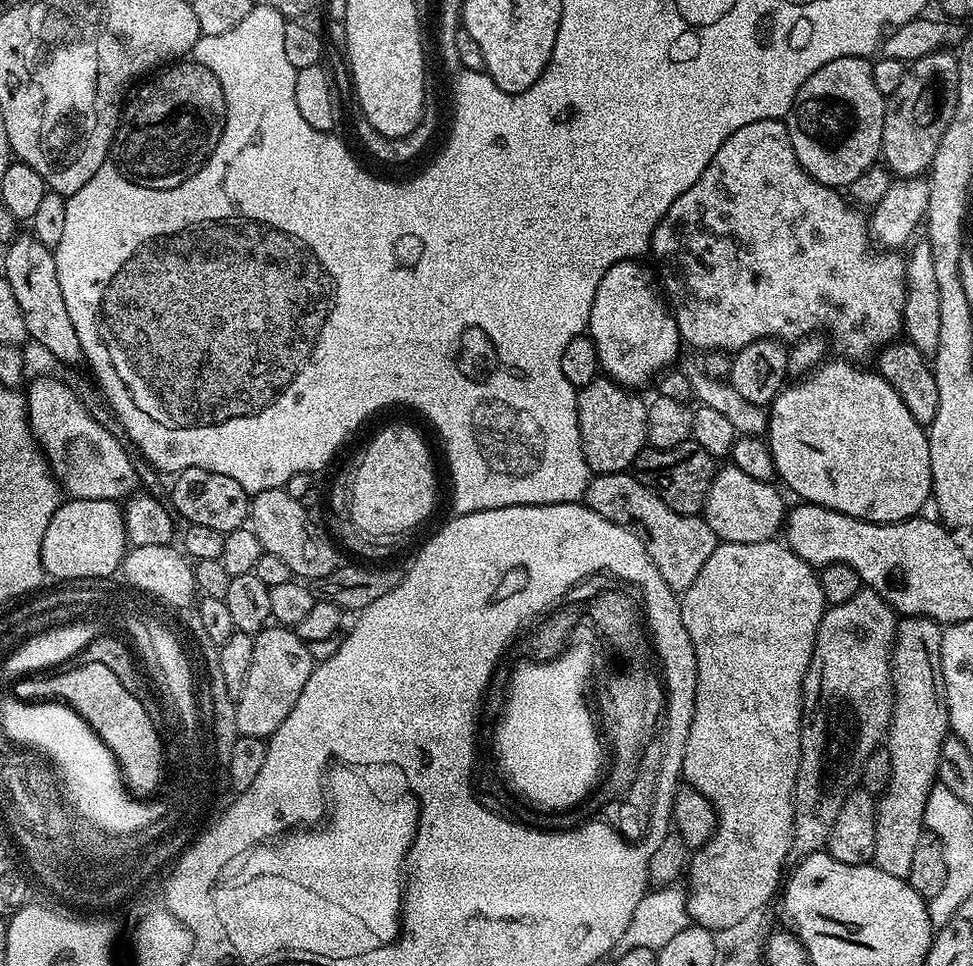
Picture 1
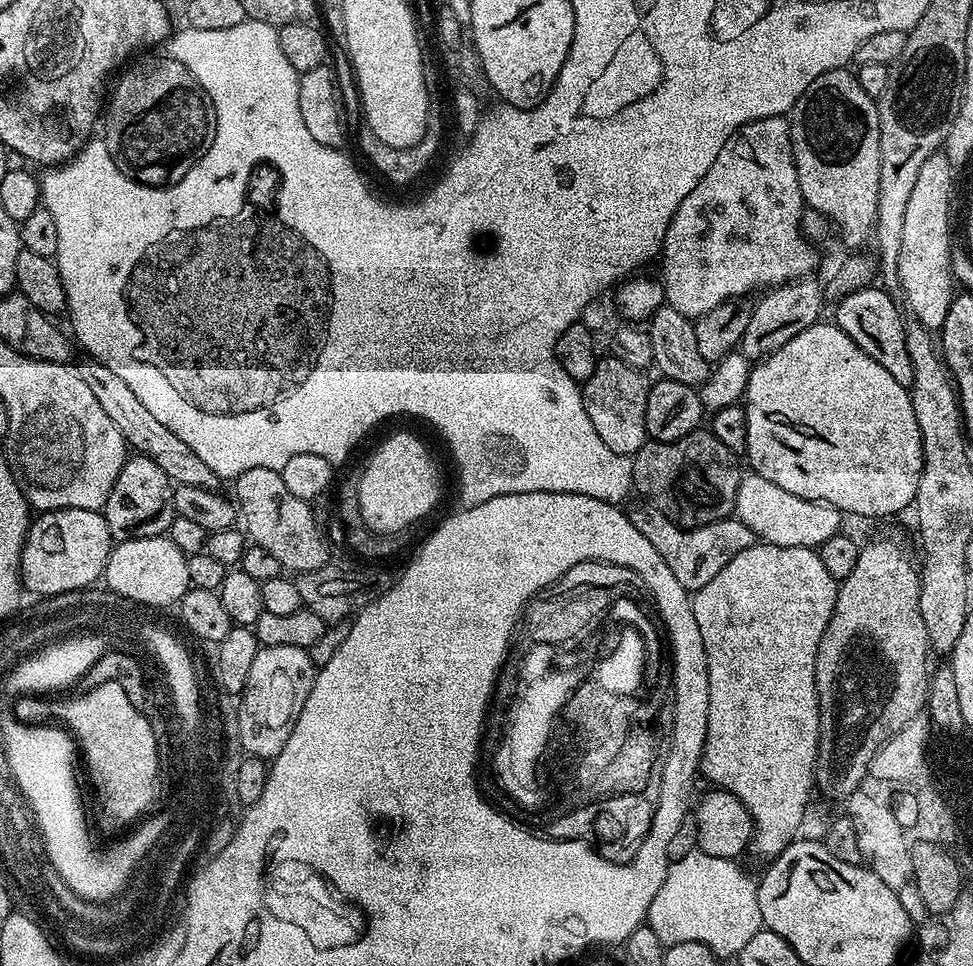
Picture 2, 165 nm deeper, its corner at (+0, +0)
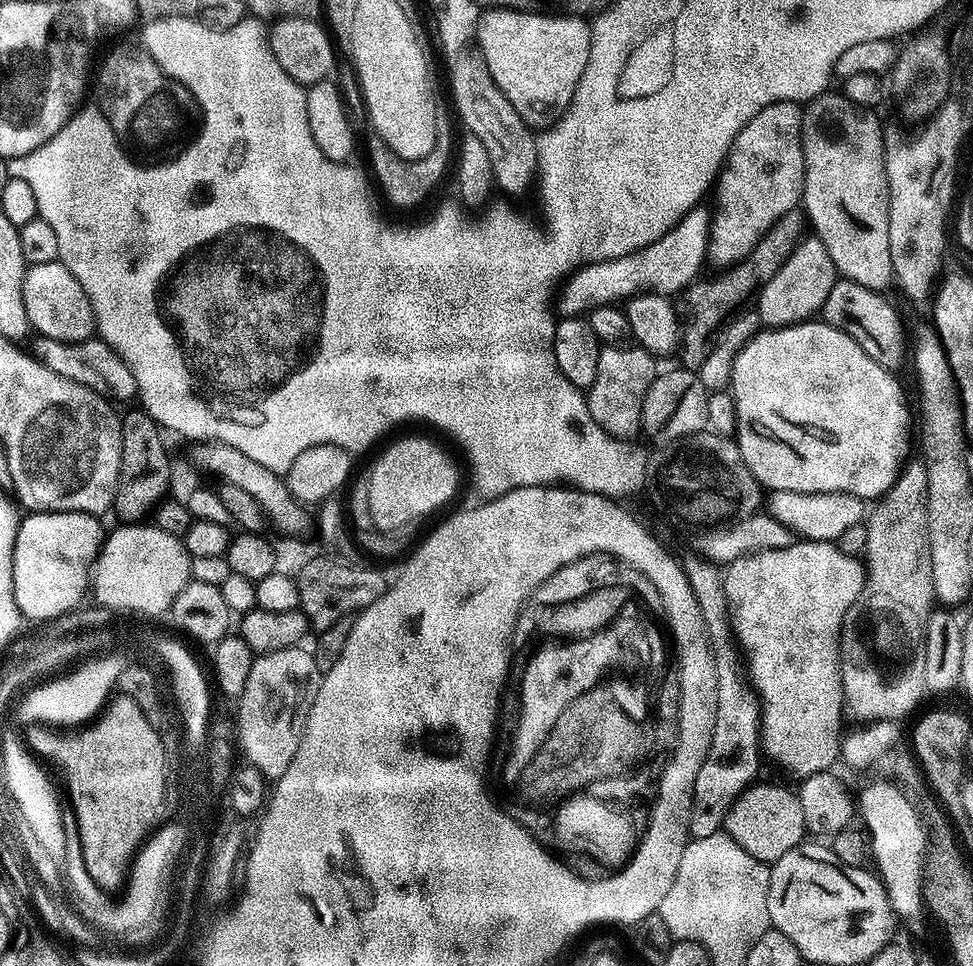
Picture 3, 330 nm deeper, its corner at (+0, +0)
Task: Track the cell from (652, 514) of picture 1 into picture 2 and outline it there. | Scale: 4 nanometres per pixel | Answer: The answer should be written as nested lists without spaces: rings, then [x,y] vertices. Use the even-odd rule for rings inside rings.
[[[643,507],[630,512],[634,526],[638,526],[639,532],[654,545],[654,550],[658,550],[658,554],[662,554],[662,558],[666,562],[666,566],[670,566],[674,578],[678,578],[678,582],[682,582],[682,586],[692,594],[702,586],[706,586],[706,582],[710,582],[710,578],[714,578],[714,574],[718,574],[718,570],[722,570],[722,566],[726,566],[726,562],[730,562],[730,558],[742,554],[742,550],[757,543],[750,526],[746,526],[741,520],[735,518],[719,520],[697,528],[682,528],[670,518],[666,518],[666,514],[662,514],[657,508]]]

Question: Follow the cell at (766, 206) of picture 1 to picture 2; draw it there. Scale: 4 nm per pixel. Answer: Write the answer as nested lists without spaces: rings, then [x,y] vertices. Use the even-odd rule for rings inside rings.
[[[771,116],[741,126],[728,139],[726,146],[722,146],[718,158],[714,158],[714,166],[710,166],[710,170],[706,170],[706,178],[702,178],[702,182],[698,182],[698,186],[694,186],[694,190],[690,190],[690,194],[686,194],[686,198],[682,198],[674,218],[670,218],[670,226],[666,230],[666,238],[662,249],[662,261],[664,260],[662,283],[667,307],[678,310],[678,314],[689,318],[710,314],[712,310],[722,306],[728,300],[748,298],[744,296],[750,295],[751,292],[757,291],[756,293],[759,293],[761,290],[779,288],[781,284],[791,284],[794,280],[803,280],[813,275],[812,271],[816,268],[815,250],[817,249],[804,239],[804,233],[800,231],[800,223],[806,205],[802,190],[798,186],[798,170],[794,162],[792,135],[788,125],[789,121],[784,116]]]

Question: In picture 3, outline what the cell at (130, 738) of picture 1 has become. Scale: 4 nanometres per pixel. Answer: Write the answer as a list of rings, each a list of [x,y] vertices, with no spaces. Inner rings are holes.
[[[116,700],[116,704],[108,708],[108,716],[100,718],[100,724],[96,724],[92,732],[64,736],[55,727],[32,724],[23,729],[22,739],[41,761],[49,760],[64,775],[66,796],[76,796],[76,809],[80,811],[80,845],[82,858],[86,862],[86,874],[94,878],[101,892],[119,893],[129,877],[133,857],[148,839],[149,827],[160,809],[160,744],[156,744],[152,728],[144,724],[140,708],[136,708],[132,700]]]

